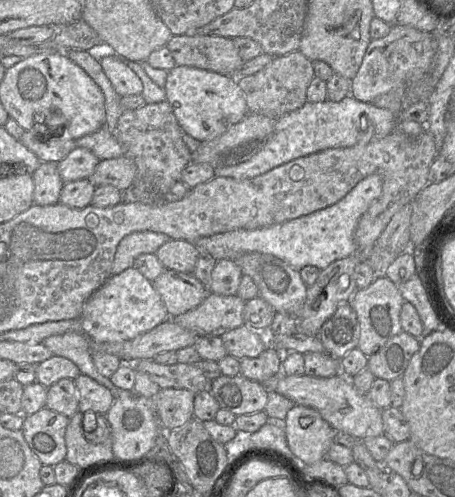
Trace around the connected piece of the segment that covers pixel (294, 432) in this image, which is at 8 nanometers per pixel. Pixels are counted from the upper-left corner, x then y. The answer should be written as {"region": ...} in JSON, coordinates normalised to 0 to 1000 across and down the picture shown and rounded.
{"region":[[[648,815],[626,841],[633,899],[666,936],[712,924],[738,869],[699,827],[675,817]]]}

